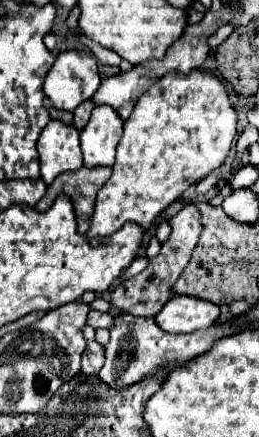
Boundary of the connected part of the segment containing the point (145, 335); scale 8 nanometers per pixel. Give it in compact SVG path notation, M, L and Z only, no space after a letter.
M131 314L115 316L115 322L113 322L113 326L109 330L111 332L111 340L105 346L105 356L107 356L105 358L105 366L101 368L99 378L103 382L107 382L109 386L125 388L125 386L135 384L135 382L143 380L145 376L153 374L159 364L179 366L179 364L183 364L183 362L187 362L187 360L191 360L195 356L205 354L207 350L211 350L215 340L237 332L237 330L233 330L229 326L231 326L231 320L213 324L211 328L197 330L197 332L191 332L191 334L169 334L169 332L163 332L155 324L153 318L139 318L139 316L131 316Z

